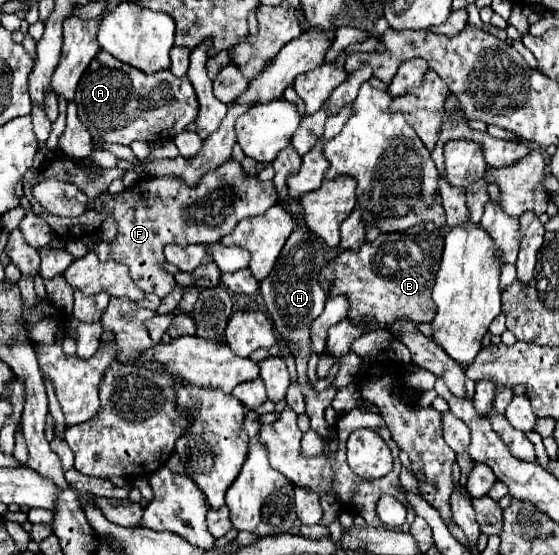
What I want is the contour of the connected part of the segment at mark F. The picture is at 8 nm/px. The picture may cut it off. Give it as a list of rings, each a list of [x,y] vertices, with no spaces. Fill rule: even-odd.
[[[231,159],[221,169],[215,169],[213,173],[207,173],[205,179],[199,181],[197,187],[187,187],[183,181],[177,181],[173,175],[165,177],[149,177],[147,181],[141,179],[137,181],[135,187],[125,189],[119,197],[111,197],[109,193],[105,199],[97,199],[95,207],[107,217],[109,213],[115,215],[119,223],[119,235],[111,243],[111,259],[117,263],[123,263],[129,267],[129,273],[133,281],[143,289],[145,293],[155,293],[157,297],[167,297],[175,289],[175,279],[165,277],[167,271],[163,269],[163,247],[169,243],[177,245],[191,245],[191,243],[219,243],[225,235],[229,235],[235,225],[247,217],[257,217],[265,213],[265,209],[273,207],[277,203],[277,193],[273,181],[261,181],[259,177],[249,177],[243,169],[241,163]]]

